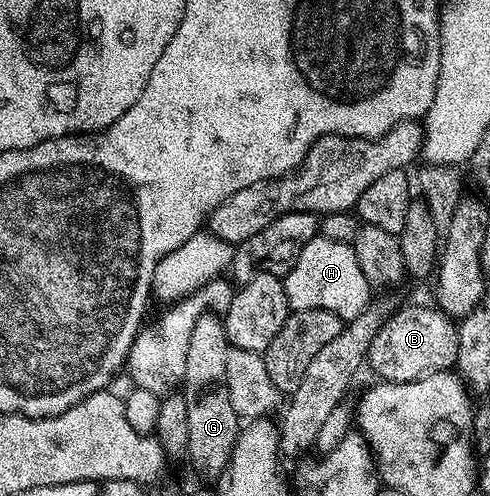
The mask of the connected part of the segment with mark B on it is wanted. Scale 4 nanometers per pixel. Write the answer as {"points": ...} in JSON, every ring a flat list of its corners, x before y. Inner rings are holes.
{"points":[[406,306,378,327,366,362,383,382,411,382,436,372,453,371,458,361,458,326,441,310,430,306]]}

